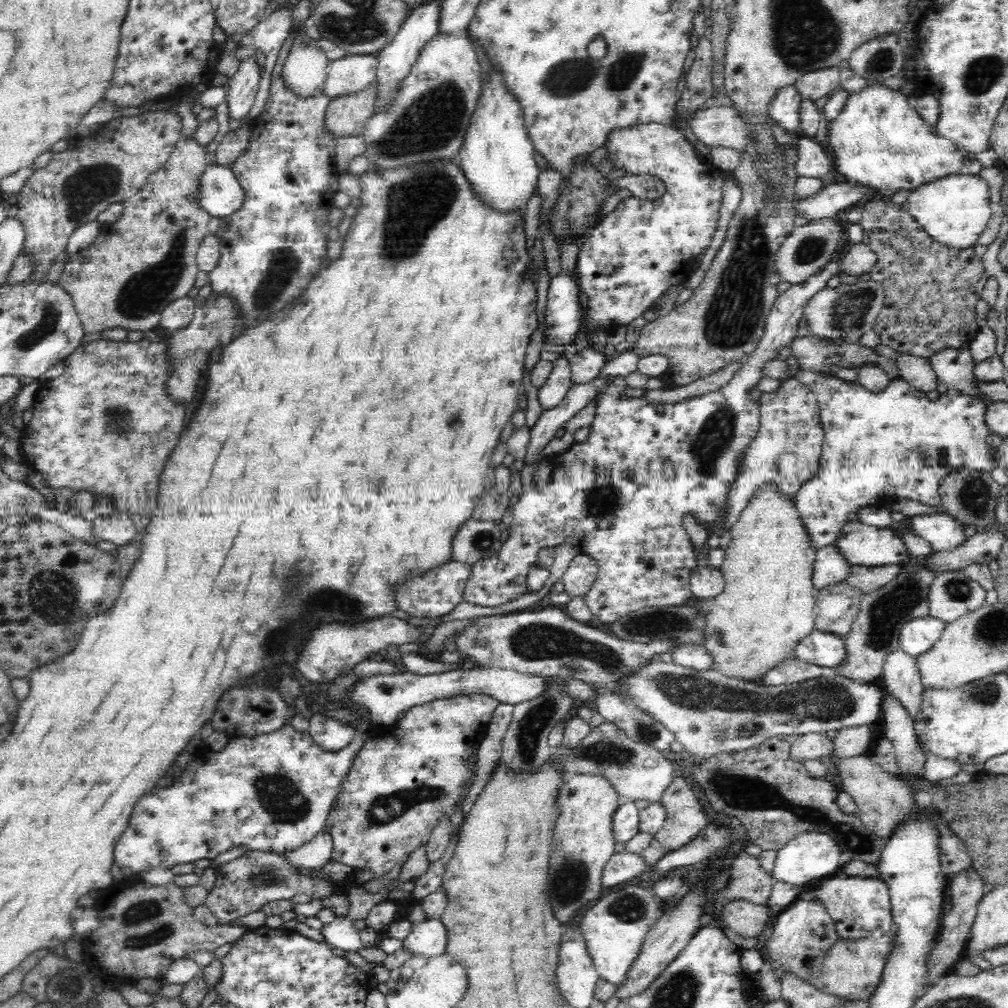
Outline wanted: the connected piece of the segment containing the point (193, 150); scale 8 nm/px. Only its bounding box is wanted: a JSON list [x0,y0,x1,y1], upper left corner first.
[59,137,210,334]

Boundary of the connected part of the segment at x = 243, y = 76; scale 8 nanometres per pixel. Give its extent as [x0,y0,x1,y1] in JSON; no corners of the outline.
[224,57,261,122]

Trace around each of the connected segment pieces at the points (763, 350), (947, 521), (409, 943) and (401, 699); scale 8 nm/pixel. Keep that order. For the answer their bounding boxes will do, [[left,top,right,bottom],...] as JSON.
[[463,232,852,624],[907,511,965,552],[402,919,446,958],[351,667,548,726]]

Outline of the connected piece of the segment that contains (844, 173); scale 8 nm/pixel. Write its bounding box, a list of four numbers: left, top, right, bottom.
[827,82,983,198]

